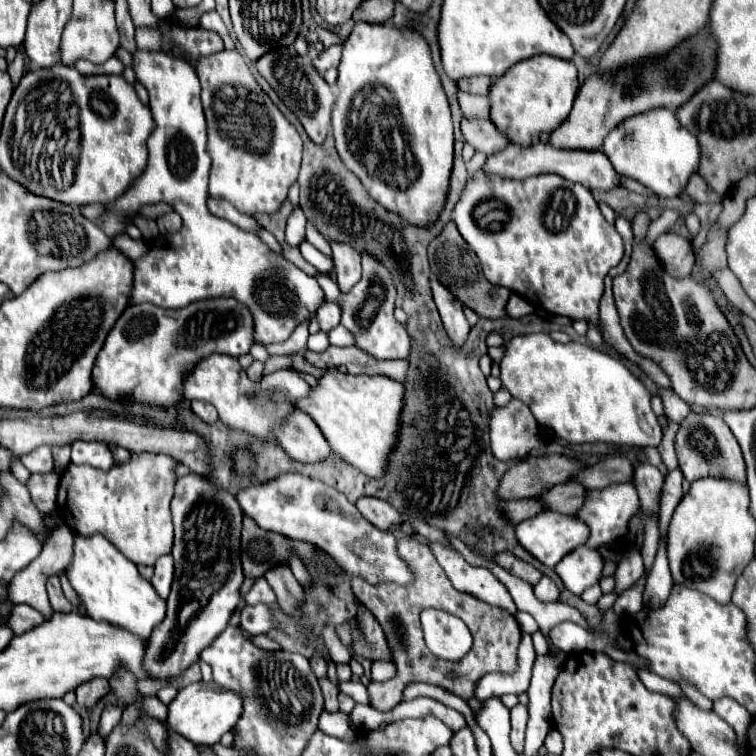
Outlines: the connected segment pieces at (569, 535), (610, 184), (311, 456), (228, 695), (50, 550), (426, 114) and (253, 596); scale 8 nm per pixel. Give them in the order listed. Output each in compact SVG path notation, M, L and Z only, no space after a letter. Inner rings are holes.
M543 510L541 514L517 524L515 534L519 542L525 546L525 550L529 550L545 566L553 568L565 554L585 544L585 540L589 538L589 526L583 520L579 520L579 516L565 516L553 510Z
M535 142L529 148L517 148L515 144L511 144L505 150L493 154L493 156L487 156L481 172L497 174L501 178L511 178L511 180L525 180L525 178L535 176L535 174L557 174L557 176L563 176L571 182L579 182L589 190L593 190L593 188L611 190L611 188L623 186L623 182L621 182L623 176L613 168L611 160L601 150L595 150L595 152L557 150L545 142Z
M293 412L279 430L277 440L279 446L299 462L321 462L333 454L325 436L321 436L321 428L317 428L305 412Z
M195 682L181 688L175 700L169 704L167 724L173 732L185 736L195 746L213 746L229 732L241 716L241 698L235 692L219 688L215 682Z
M61 524L61 528L55 528L55 532L51 534L51 538L47 540L47 544L43 546L43 552L37 560L33 560L33 564L29 564L21 574L15 576L13 584L9 584L9 592L7 592L7 598L3 600L5 604L29 604L33 608L37 608L39 612L45 614L45 620L51 618L53 610L51 610L51 604L47 600L47 590L45 590L45 582L49 576L61 572L63 568L67 568L73 560L73 532ZM59 556L65 556L65 558L59 558Z
M357 22L353 26L353 32L349 34L349 38L343 44L343 56L341 56L339 78L337 78L337 94L339 94L337 106L333 108L333 136L335 136L337 152L339 152L341 160L345 162L345 166L363 182L365 190L373 196L373 200L383 204L387 210L397 212L401 218L405 218L411 224L431 226L437 220L437 214L443 208L445 196L447 196L449 174L451 174L451 166L453 166L453 124L451 124L449 102L447 102L447 96L443 92L441 78L435 70L435 64L433 64L433 58L431 58L431 48L429 48L427 40L423 38L423 34L419 34L415 28L397 28L391 22L389 24Z
M263 576L255 580L253 588L251 588L249 594L247 594L247 604L259 604L259 602L269 604L269 606L275 604L275 594L273 594L271 586L267 584L267 580L265 580Z

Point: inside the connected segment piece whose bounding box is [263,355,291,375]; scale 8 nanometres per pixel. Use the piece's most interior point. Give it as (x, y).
(275, 362)

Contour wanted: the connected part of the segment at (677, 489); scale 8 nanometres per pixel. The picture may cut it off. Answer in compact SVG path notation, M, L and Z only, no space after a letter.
M675 468L671 472L671 476L667 476L667 484L665 484L665 490L663 490L661 512L659 512L659 534L661 534L661 538L665 538L667 526L669 526L669 520L671 520L671 514L673 514L675 506L679 504L679 500L683 496L681 494L681 482L683 482L681 468Z

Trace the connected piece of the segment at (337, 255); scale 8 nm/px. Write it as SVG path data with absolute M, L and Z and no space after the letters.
M329 240L329 244L335 260L337 284L341 292L349 292L361 278L361 256L351 244L333 244L333 240Z

